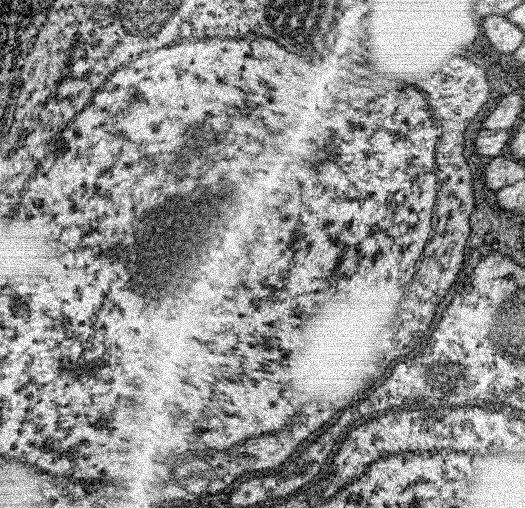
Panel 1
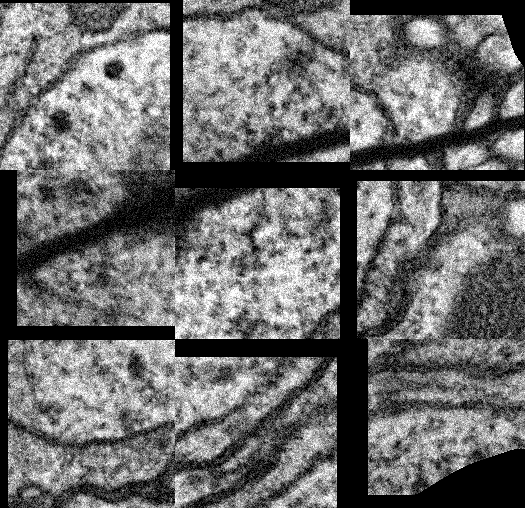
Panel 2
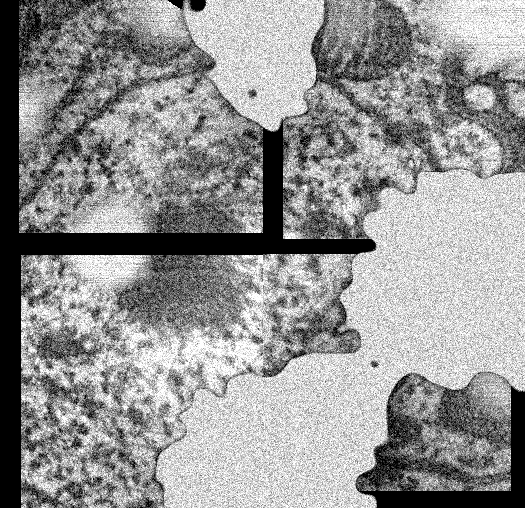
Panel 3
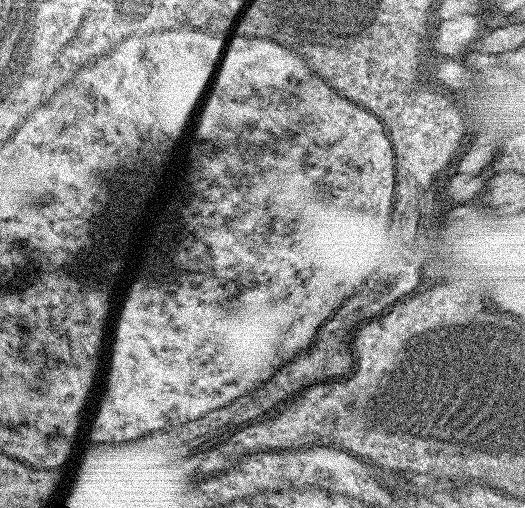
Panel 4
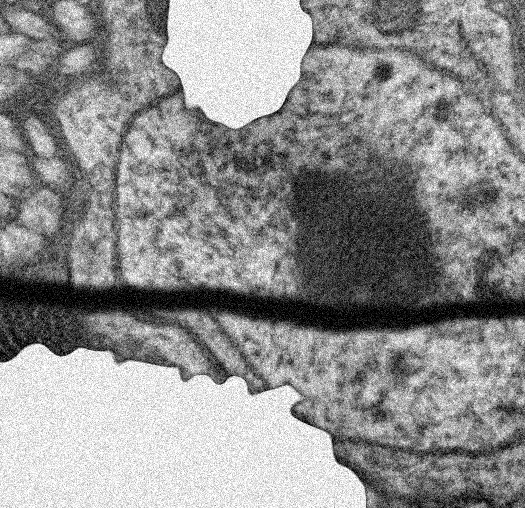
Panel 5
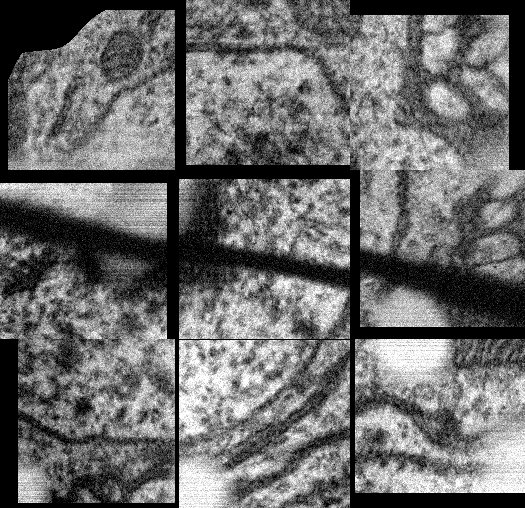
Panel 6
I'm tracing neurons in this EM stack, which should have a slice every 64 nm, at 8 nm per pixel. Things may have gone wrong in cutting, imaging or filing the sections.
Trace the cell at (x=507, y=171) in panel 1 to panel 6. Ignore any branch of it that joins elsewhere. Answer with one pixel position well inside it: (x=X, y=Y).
(x=495, y=248)

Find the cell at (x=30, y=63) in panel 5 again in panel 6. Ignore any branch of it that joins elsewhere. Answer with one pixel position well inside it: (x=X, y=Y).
(x=490, y=92)

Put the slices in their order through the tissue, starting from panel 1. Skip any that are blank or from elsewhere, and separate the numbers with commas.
1, 3, 2, 5, 4, 6

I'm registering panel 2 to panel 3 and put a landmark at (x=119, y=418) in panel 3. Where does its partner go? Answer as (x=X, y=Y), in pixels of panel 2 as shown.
(x=100, y=316)

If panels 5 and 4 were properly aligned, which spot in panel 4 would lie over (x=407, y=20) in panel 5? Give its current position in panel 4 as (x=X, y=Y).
(x=126, y=5)

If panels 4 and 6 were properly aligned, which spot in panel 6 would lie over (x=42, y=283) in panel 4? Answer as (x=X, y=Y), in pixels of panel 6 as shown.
(x=53, y=276)

